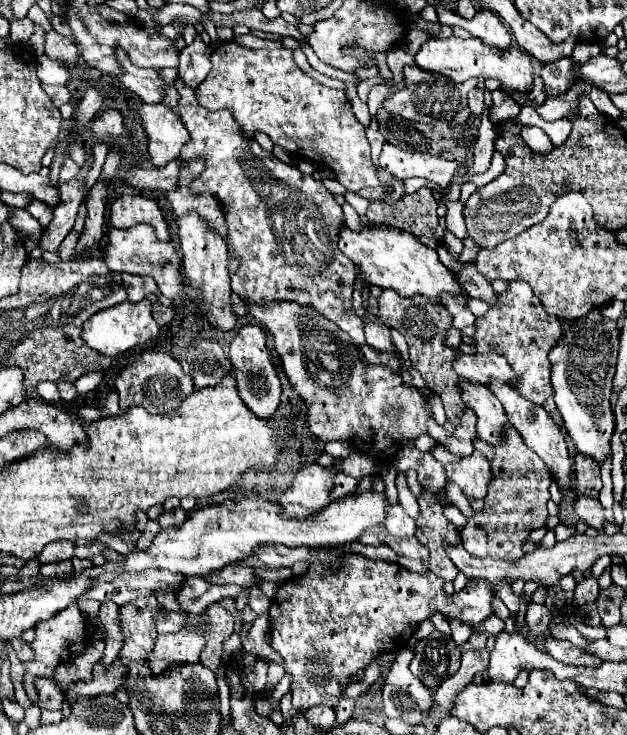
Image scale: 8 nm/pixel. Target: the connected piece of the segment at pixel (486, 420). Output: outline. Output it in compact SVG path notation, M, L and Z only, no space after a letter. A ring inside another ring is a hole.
M463 378L459 380L459 384L463 390L463 402L477 414L477 438L493 446L505 444L503 430L509 424L509 418L503 410L503 404L499 404L497 396L493 396L487 386L471 384Z

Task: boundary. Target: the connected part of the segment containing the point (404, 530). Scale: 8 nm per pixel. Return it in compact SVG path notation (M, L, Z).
M395 504L395 508L391 508L391 520L387 520L385 528L393 536L415 536L415 520L405 514L401 504Z

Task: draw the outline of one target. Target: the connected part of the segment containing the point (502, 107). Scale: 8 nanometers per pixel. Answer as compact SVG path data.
M493 90L493 106L489 110L489 118L493 124L509 120L509 118L517 118L519 114L519 104L511 98L507 98L501 90Z

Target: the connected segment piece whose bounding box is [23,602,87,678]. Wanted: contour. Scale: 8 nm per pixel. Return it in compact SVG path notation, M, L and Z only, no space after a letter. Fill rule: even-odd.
M73 602L73 606L67 606L65 610L57 612L49 620L41 620L35 626L35 640L31 642L31 650L35 652L35 658L31 662L23 662L23 668L25 668L25 672L29 672L33 676L53 678L53 672L61 662L77 658L85 652L85 644L87 644L85 618L81 616L77 604Z

